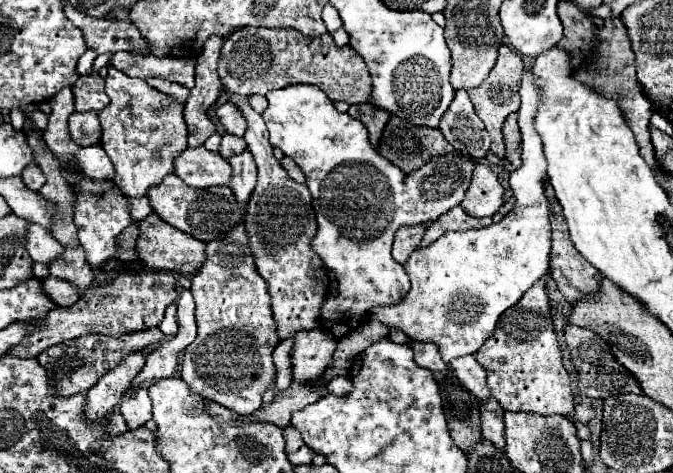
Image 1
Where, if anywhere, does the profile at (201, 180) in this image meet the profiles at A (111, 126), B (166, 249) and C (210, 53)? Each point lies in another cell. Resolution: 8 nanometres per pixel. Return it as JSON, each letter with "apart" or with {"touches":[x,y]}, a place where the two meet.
{"A":{"touches":[177,155]},"B":"apart","C":{"touches":[195,146]}}

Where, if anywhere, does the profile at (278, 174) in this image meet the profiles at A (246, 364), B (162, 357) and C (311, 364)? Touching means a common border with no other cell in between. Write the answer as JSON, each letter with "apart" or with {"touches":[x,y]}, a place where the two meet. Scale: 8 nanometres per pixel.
{"A":{"touches":[261,277]},"B":"apart","C":{"touches":[305,329]}}

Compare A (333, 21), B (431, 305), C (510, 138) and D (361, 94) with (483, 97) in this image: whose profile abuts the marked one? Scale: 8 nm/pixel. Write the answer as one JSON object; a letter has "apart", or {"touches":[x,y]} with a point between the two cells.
{"A":"apart","B":{"touches":[519,92]},"C":{"touches":[502,133]},"D":"apart"}

